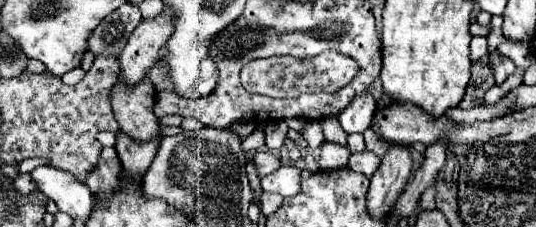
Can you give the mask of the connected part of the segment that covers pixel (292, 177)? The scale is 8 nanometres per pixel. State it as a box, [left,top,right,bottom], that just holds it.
[262,167,300,197]

